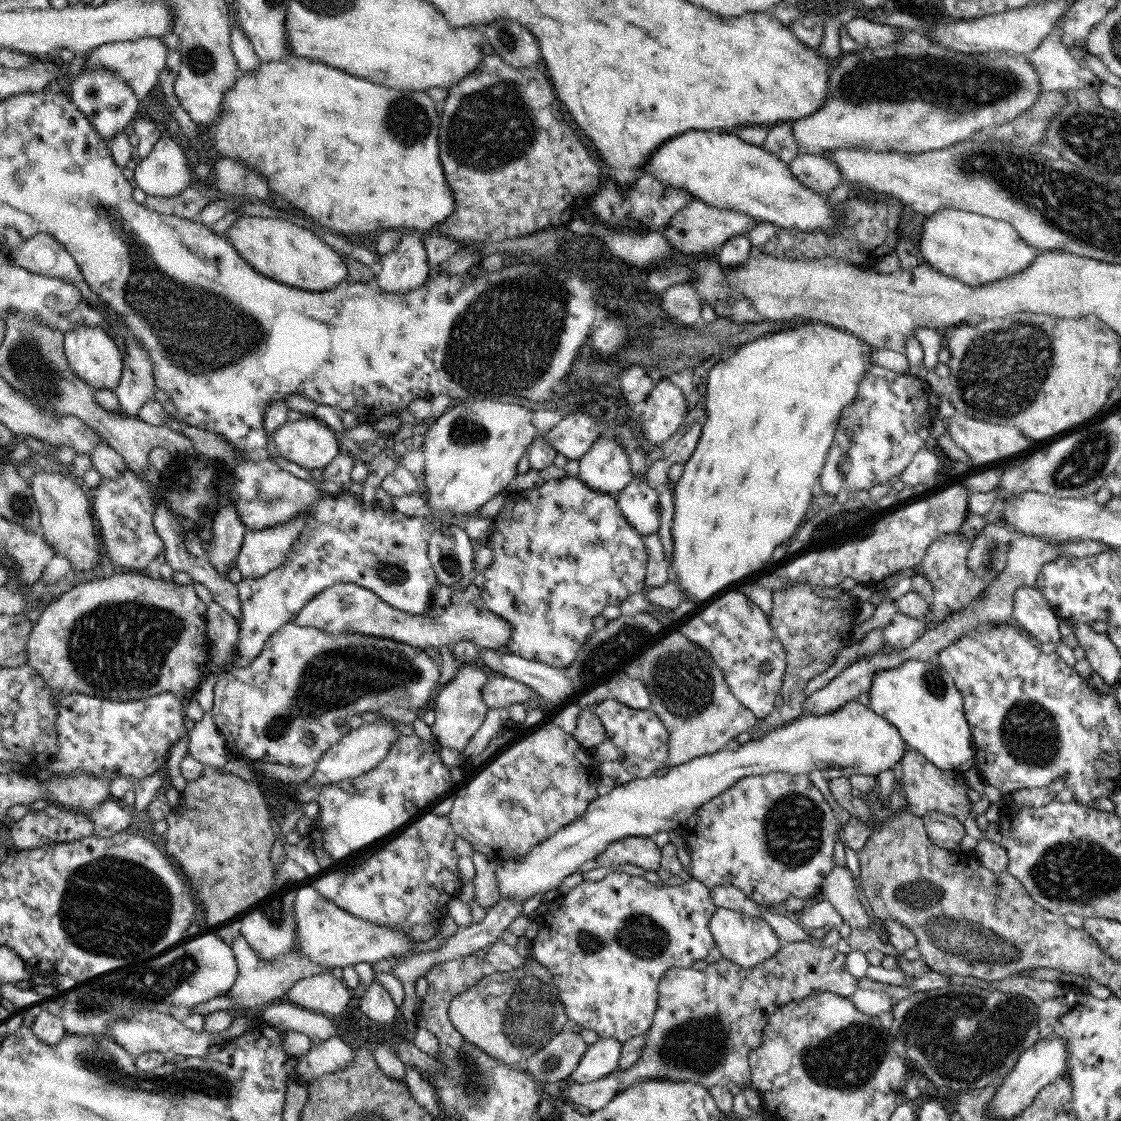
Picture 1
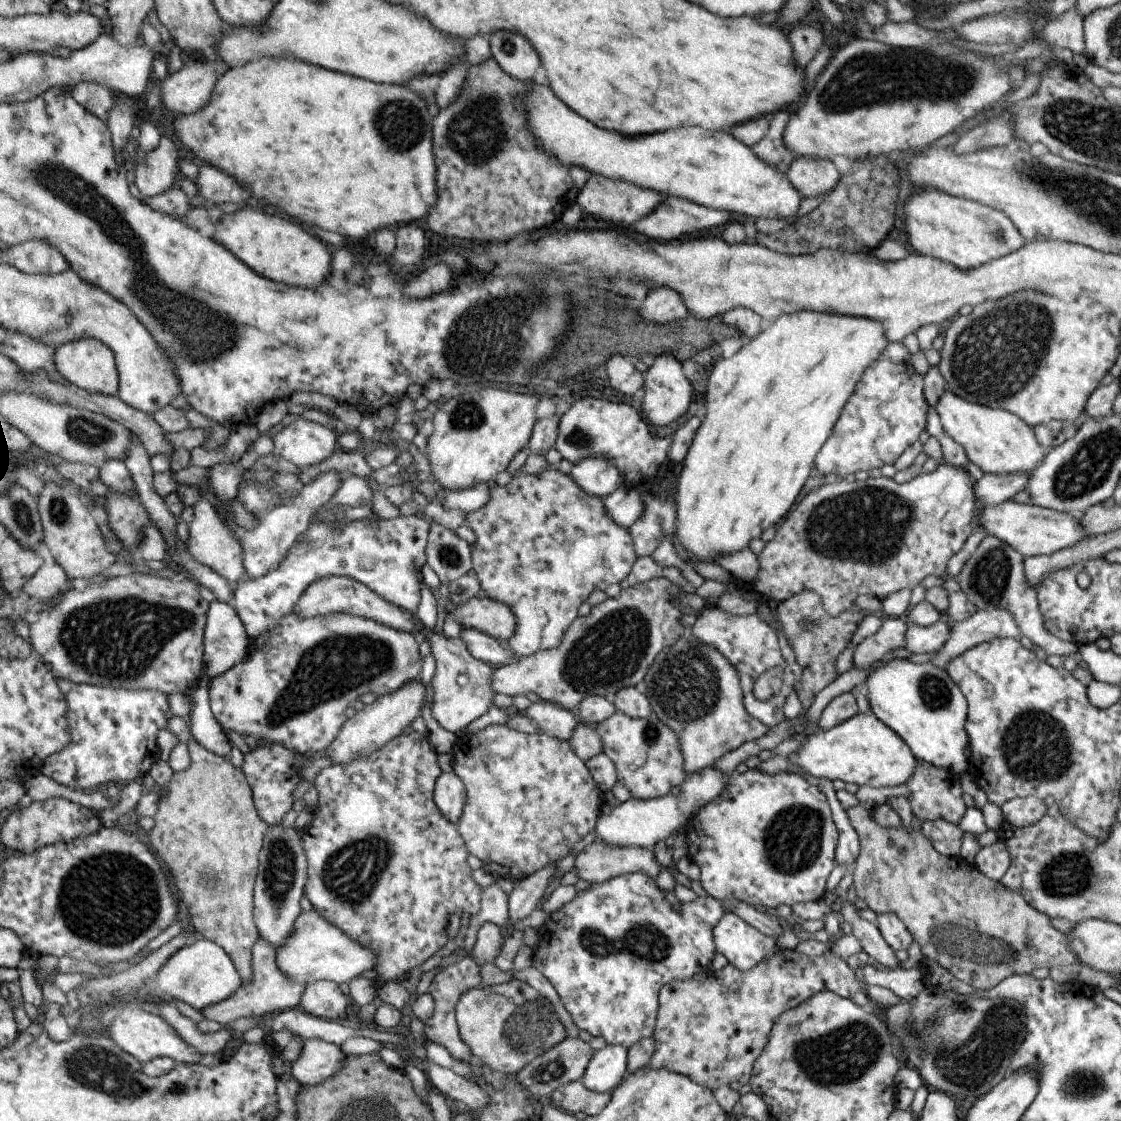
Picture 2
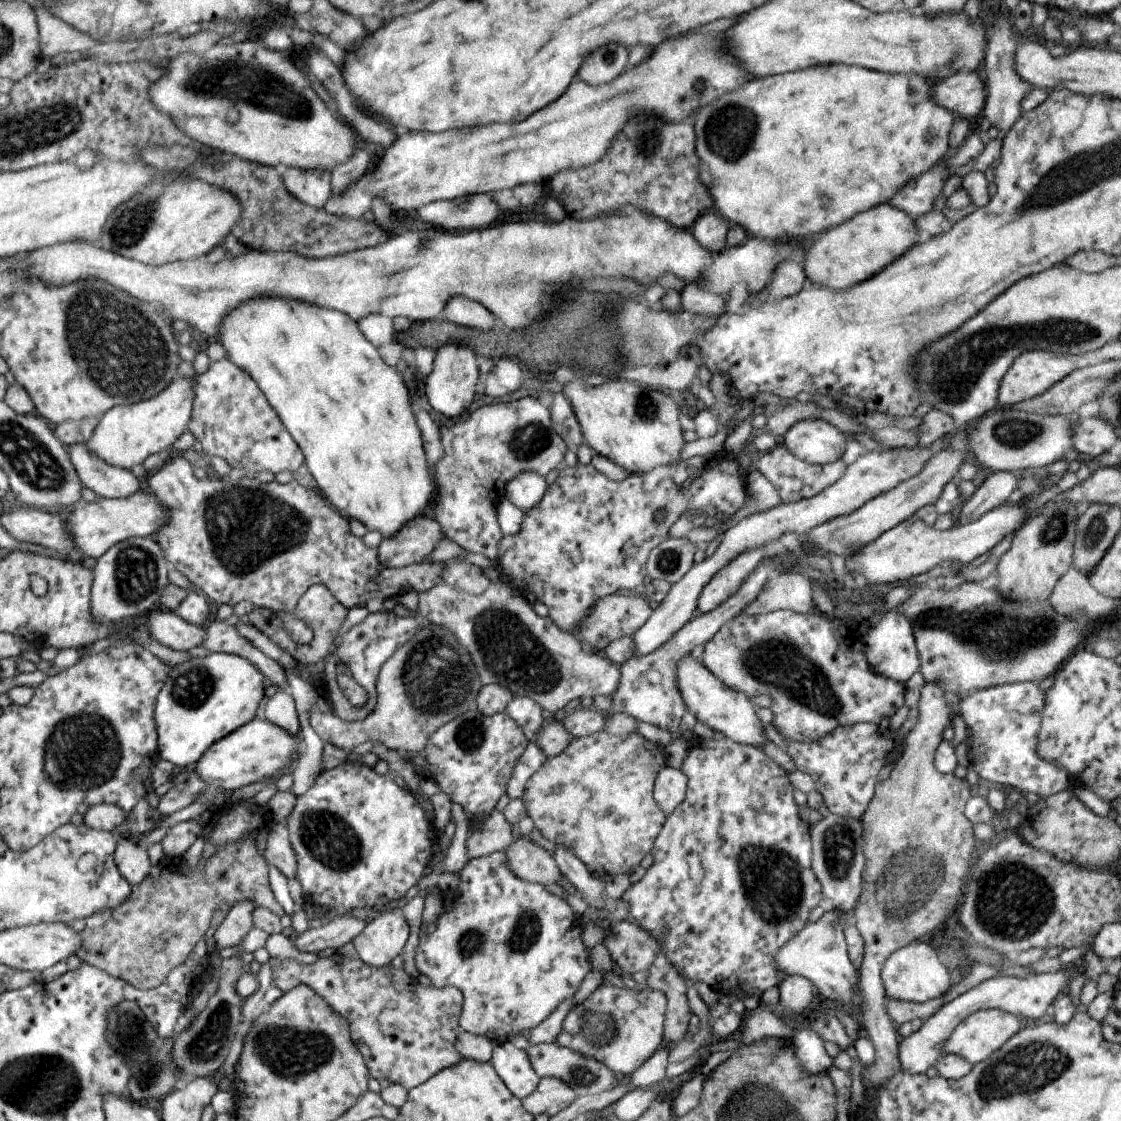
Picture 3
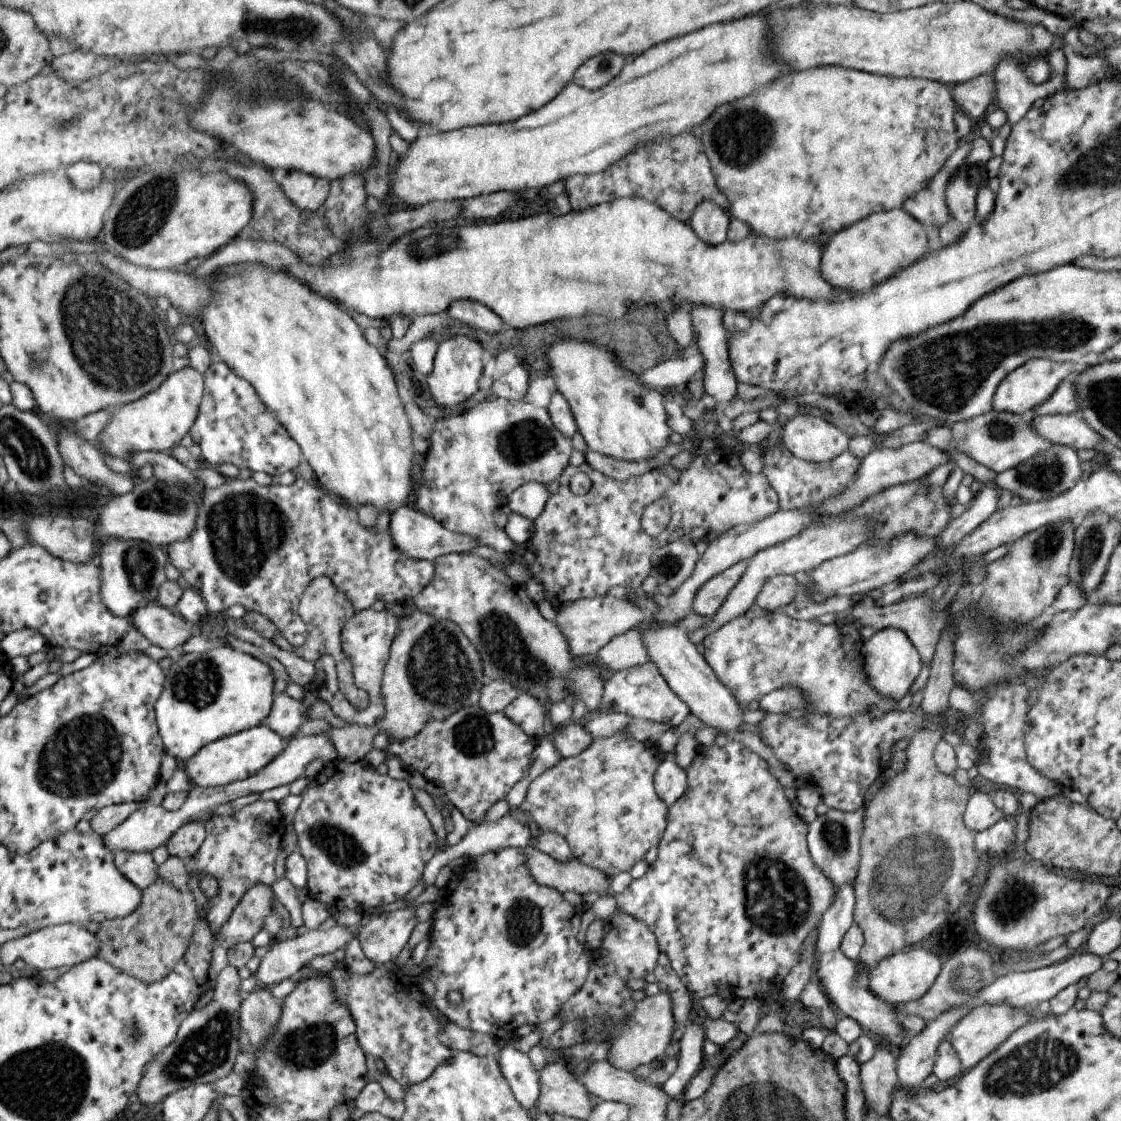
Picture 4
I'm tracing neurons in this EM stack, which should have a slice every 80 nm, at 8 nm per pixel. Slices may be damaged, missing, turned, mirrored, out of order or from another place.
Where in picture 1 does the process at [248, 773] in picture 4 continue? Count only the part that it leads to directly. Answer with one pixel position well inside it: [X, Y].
[855, 741]

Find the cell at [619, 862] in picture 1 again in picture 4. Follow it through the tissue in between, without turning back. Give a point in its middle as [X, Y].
[574, 876]

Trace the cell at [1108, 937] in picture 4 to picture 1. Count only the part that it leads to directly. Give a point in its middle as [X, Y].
[4, 965]

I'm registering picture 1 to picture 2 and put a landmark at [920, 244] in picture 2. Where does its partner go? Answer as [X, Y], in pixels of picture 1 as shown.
[925, 252]

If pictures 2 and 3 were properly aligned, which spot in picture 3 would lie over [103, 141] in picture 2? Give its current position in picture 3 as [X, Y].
[1017, 141]

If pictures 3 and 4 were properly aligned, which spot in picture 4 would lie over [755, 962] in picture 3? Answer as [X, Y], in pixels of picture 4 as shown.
[755, 962]

